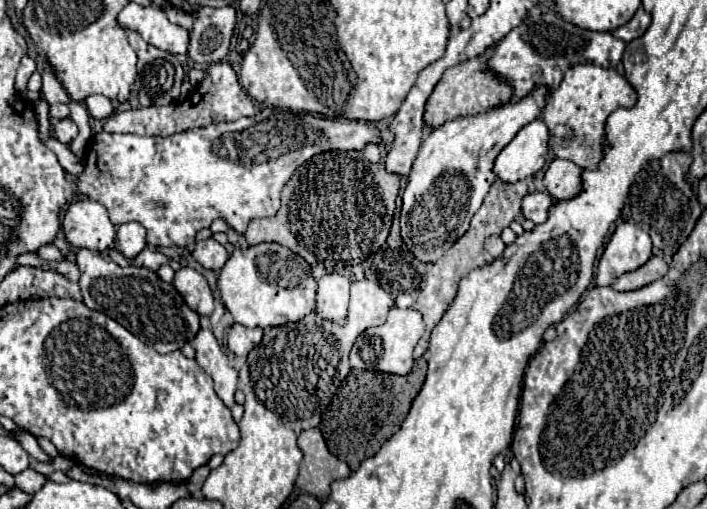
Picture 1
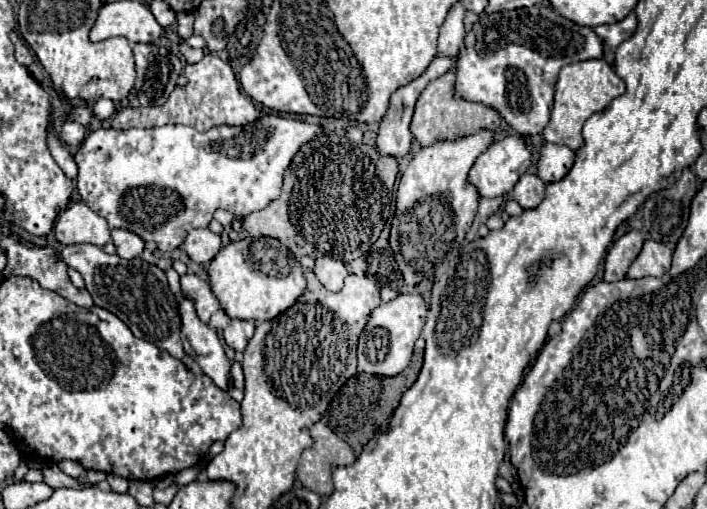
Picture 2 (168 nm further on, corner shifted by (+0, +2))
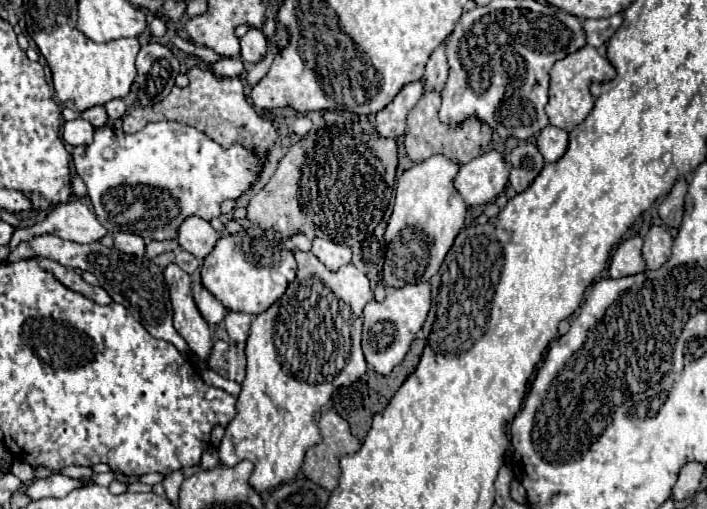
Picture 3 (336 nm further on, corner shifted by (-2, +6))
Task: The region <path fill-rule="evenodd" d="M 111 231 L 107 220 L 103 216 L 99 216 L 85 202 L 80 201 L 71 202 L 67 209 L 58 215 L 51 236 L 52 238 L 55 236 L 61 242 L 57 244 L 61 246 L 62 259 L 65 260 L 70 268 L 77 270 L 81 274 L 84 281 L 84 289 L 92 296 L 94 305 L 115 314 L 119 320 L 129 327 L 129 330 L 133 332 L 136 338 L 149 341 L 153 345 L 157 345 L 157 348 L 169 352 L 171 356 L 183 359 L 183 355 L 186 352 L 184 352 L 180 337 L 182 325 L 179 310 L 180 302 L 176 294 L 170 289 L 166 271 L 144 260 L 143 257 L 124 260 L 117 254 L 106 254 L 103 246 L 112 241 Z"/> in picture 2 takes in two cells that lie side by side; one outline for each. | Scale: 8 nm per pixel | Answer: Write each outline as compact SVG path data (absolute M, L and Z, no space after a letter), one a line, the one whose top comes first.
M85 202L70 203L58 215L51 233L65 247L73 244L93 244L101 247L112 241L111 231L107 220L99 216Z
M73 244L60 248L61 257L70 268L77 270L84 281L84 289L92 296L93 303L115 314L136 338L149 341L157 348L166 350L178 359L183 359L181 341L181 314L179 300L170 289L166 271L161 270L143 257L124 260L117 254L106 254L93 244Z

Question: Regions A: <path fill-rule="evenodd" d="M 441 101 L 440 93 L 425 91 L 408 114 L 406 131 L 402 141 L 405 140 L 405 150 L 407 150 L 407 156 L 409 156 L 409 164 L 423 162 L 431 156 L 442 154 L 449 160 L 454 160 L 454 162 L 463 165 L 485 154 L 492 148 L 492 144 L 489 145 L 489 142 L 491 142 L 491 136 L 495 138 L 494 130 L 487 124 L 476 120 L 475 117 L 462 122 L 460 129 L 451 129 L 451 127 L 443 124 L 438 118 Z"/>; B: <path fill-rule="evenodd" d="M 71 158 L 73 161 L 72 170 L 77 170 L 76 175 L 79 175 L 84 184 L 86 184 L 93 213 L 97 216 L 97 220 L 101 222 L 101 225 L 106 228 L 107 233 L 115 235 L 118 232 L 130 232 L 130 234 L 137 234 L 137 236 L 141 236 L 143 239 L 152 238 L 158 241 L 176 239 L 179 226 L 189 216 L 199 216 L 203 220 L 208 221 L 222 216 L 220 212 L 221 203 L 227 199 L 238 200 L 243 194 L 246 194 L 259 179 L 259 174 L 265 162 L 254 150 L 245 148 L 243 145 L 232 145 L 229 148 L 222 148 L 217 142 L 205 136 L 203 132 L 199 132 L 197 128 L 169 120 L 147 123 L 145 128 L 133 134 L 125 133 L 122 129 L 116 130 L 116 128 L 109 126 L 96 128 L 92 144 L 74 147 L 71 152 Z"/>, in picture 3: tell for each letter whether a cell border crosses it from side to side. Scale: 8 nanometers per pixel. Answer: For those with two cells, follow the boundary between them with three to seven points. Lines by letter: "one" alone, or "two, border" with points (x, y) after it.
A: one
B: one

